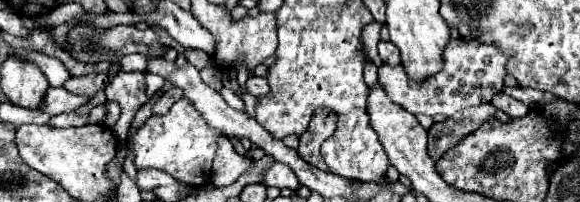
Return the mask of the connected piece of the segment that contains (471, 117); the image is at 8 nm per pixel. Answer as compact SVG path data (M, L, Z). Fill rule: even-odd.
M480 103L474 107L466 107L456 115L448 117L444 123L434 123L428 129L428 151L430 157L442 157L442 153L462 141L466 135L474 133L486 121L494 117L496 107L492 103Z

